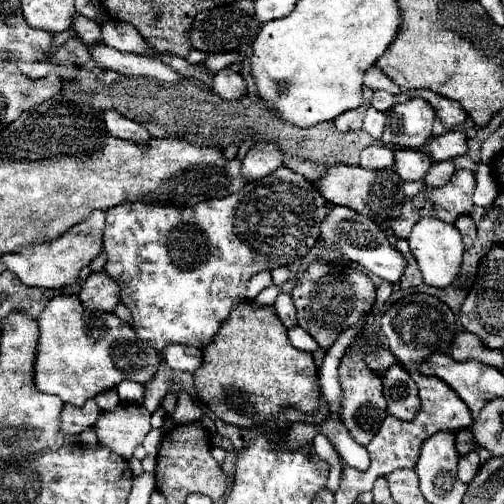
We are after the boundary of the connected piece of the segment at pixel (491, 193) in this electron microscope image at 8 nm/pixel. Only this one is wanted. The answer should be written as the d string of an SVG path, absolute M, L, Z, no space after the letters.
M480 162L480 164L478 164L478 172L476 172L476 180L478 180L478 184L476 184L472 202L474 202L476 206L488 208L488 206L494 202L496 194L498 194L498 182L494 180L490 166L486 166L486 164Z

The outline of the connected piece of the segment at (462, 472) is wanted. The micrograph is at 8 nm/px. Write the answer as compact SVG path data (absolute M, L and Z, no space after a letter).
M476 452L460 456L460 460L458 460L458 478L468 484L474 478L474 474L478 472L478 468L480 468L480 458L478 458Z

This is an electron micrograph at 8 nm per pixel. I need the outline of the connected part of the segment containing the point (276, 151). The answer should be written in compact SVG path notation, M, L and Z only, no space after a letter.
M274 142L256 144L254 148L248 150L246 158L242 160L242 176L250 178L250 180L264 178L266 174L280 168L282 160L284 160L284 154L278 144L274 144Z

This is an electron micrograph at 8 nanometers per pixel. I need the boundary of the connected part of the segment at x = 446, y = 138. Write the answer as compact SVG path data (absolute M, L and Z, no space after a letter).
M456 130L436 136L428 146L428 156L434 162L442 162L442 160L452 160L456 156L464 156L466 150L468 150L466 134L462 130Z

